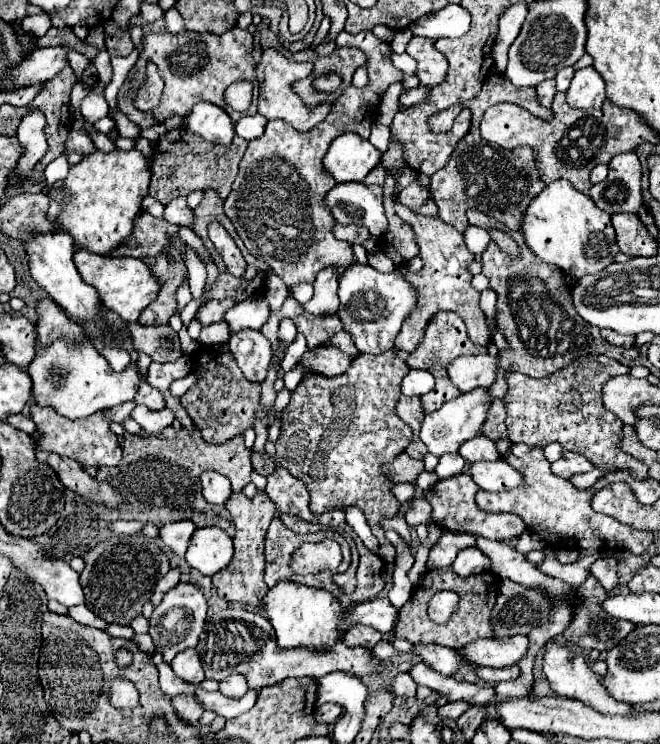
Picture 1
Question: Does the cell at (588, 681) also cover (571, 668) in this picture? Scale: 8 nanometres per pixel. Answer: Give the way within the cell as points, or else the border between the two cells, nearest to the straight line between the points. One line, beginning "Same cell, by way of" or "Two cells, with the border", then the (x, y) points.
Same cell, by way of (574, 679)

